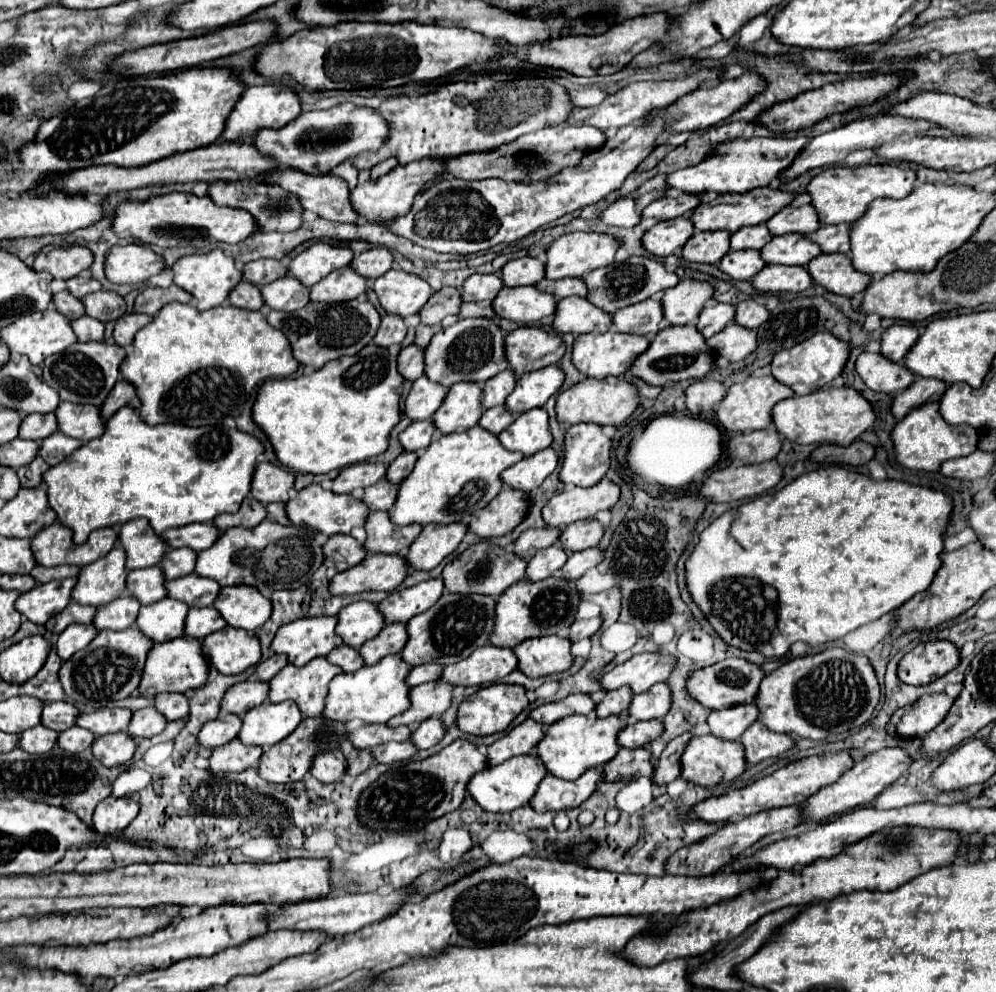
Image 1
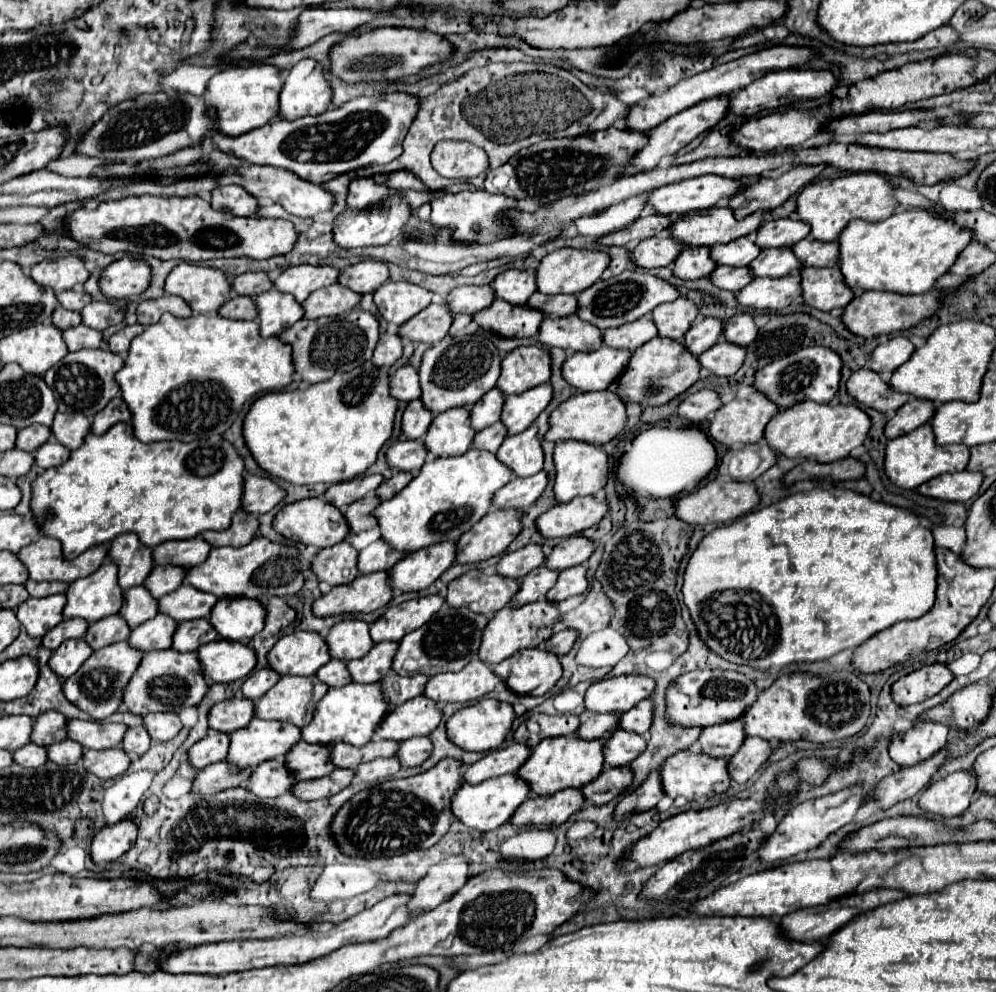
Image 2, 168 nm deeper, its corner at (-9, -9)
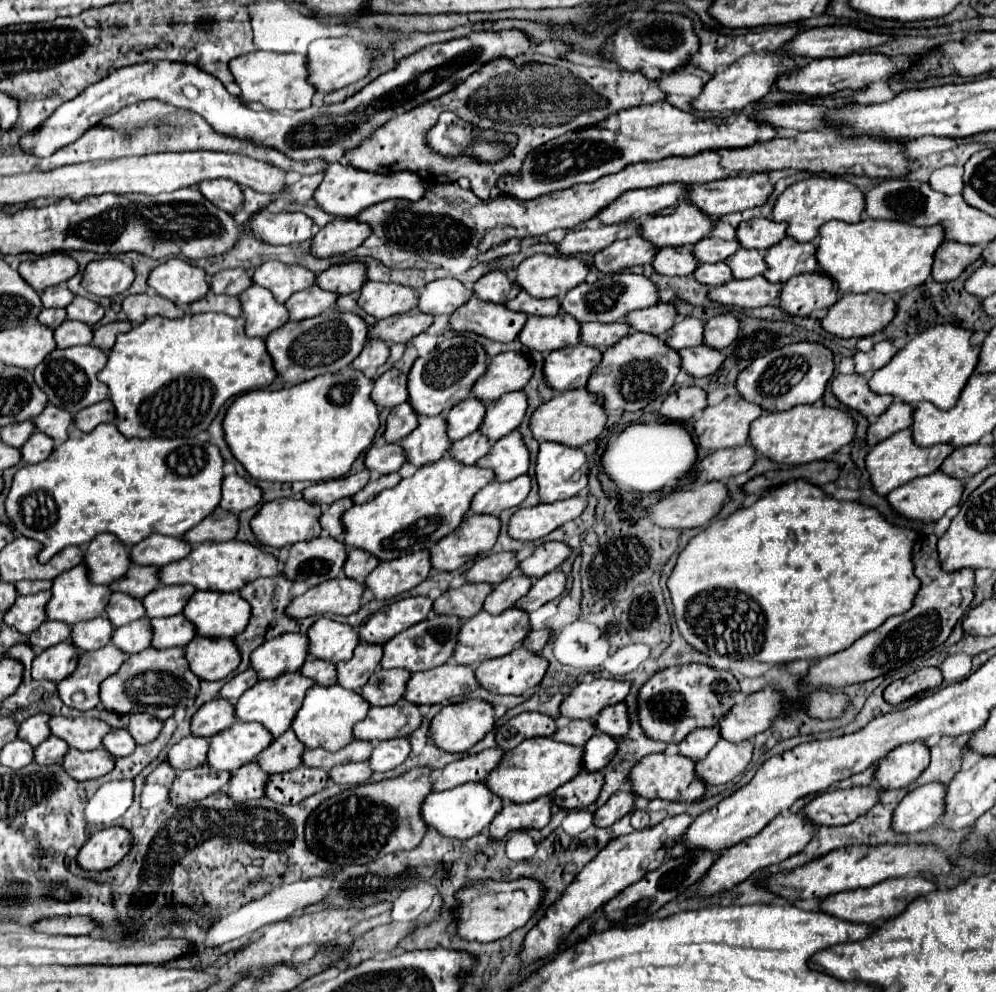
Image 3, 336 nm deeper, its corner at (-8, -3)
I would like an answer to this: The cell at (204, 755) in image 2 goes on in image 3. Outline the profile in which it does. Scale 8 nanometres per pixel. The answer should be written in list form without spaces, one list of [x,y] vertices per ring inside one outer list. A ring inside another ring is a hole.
[[[187,736],[169,750],[169,764],[177,770],[187,770],[195,768],[207,762],[207,752],[209,752],[209,738],[203,736]]]

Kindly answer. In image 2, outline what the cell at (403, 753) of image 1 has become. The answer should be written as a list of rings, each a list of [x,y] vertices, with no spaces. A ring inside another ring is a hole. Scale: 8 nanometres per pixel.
[[[392,756],[392,758],[376,758],[372,762],[366,762],[366,764],[360,764],[354,772],[354,776],[362,782],[378,782],[378,780],[384,780],[384,778],[390,778],[394,772],[398,772],[400,766],[398,766],[398,760]]]

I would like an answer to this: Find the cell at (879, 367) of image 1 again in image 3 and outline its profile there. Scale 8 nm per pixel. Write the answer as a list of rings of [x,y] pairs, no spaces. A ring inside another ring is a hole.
[[[839,374],[831,382],[833,394],[843,402],[845,406],[863,412],[863,416],[873,422],[877,420],[893,402],[893,396],[889,394],[875,394],[867,380],[861,374]]]

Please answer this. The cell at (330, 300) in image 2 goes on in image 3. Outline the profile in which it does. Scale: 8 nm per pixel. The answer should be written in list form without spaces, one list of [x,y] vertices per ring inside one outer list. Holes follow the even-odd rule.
[[[311,286],[307,290],[295,292],[285,306],[289,308],[289,318],[291,320],[305,320],[305,318],[313,318],[325,310],[333,310],[337,306],[337,292],[329,292],[323,288]]]

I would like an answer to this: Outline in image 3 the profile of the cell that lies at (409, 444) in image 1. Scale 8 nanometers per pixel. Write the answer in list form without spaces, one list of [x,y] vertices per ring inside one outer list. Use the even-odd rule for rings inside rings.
[[[385,444],[381,448],[371,446],[365,454],[365,466],[369,470],[377,470],[381,474],[397,472],[405,462],[407,462],[407,456],[405,456],[401,444]]]

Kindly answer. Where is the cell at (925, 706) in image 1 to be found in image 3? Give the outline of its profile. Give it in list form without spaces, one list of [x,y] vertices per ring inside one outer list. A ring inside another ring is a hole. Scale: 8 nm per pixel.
[[[915,740],[897,746],[885,756],[875,772],[875,780],[883,790],[897,790],[911,784],[929,766],[929,746]]]

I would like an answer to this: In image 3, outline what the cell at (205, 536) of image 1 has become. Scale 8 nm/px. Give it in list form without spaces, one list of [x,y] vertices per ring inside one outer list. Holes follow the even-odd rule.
[[[153,534],[145,538],[141,544],[131,548],[131,560],[133,564],[143,566],[165,566],[171,562],[181,560],[183,556],[189,556],[191,544],[183,538],[169,538],[163,534]]]

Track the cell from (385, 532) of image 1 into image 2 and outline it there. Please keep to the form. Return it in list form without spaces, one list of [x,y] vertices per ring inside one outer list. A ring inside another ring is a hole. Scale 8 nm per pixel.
[[[376,540],[368,548],[360,550],[358,572],[372,574],[372,572],[380,572],[380,570],[390,570],[400,558],[402,558],[402,554],[398,554],[396,550],[390,550],[390,546],[386,546],[386,542]]]

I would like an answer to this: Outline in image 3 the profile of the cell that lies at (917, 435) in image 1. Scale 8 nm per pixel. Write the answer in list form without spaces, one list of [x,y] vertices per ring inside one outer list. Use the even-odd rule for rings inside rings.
[[[901,430],[889,438],[885,438],[883,442],[879,442],[877,446],[871,448],[871,452],[867,454],[867,470],[871,474],[871,482],[877,494],[889,494],[893,488],[903,486],[905,482],[917,478],[917,476],[925,476],[925,474],[933,474],[941,468],[941,464],[945,462],[947,456],[951,456],[955,448],[949,444],[937,444],[933,448],[921,448],[913,442],[913,432]]]

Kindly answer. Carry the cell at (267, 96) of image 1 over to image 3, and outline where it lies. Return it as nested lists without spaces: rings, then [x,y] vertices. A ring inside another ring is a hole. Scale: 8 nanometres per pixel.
[[[341,36],[341,38],[325,38],[325,40],[315,40],[313,44],[309,44],[309,52],[307,52],[307,78],[309,84],[323,96],[349,86],[357,80],[361,80],[363,76],[367,76],[369,72],[369,64],[373,58],[377,58],[379,52],[367,50],[365,46],[357,44],[353,38],[349,36]]]

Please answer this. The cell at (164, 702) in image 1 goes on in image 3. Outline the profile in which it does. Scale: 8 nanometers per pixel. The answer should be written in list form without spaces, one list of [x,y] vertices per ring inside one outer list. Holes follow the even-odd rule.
[[[145,712],[131,714],[129,726],[127,726],[127,730],[137,740],[137,744],[153,742],[159,736],[161,728],[163,728],[163,722],[157,720],[157,716],[151,716],[151,714],[145,714]]]

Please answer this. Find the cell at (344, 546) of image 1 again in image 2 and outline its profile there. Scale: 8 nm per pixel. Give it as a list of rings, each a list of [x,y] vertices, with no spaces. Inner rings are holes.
[[[338,542],[330,548],[320,548],[312,560],[312,574],[330,586],[352,582],[358,576],[356,568],[358,552],[348,542]]]

